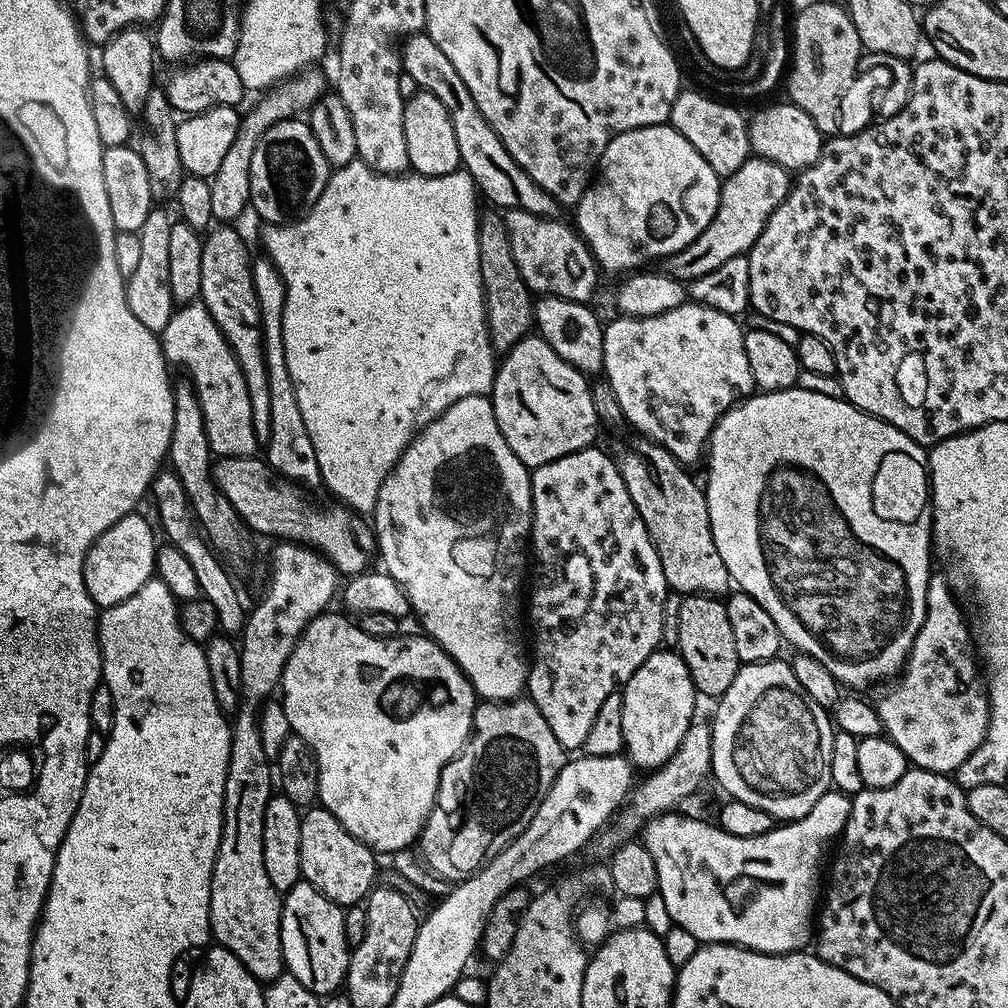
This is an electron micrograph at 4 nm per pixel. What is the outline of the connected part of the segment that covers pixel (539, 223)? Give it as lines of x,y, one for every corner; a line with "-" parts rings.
517,208
507,209
503,217
506,230
510,230
514,262
518,262
518,270
529,290
540,296
557,296
579,304
591,301
601,273
591,250
571,223
563,224
563,219
535,216

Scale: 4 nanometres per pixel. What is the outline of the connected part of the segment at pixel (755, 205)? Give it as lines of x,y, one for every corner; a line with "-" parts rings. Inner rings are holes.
749,155
748,160
734,170
734,174
723,177
718,210
710,226
706,226
706,230
702,230
690,246
678,250
673,256
663,257
663,271
679,280
691,282
702,278
702,274
710,274
710,270
718,270
722,262
730,262
730,258
748,253
754,242
758,242
758,234
762,234
770,214
782,206
786,194
792,189
792,182
789,169
778,166
778,162

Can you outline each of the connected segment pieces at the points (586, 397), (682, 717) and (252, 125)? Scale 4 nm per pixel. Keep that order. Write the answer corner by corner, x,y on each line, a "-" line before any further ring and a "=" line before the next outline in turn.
538,334
524,336
503,353
490,399
506,444
530,470
591,447
600,430
589,377
570,366
=
657,650
634,670
634,674
622,689
624,701
622,702
622,738
624,739
624,752
637,769
651,770
660,768
678,750
678,742
682,742
682,734
691,726
696,712
698,693
694,682
690,678
690,670
686,662
676,650
=
305,69
303,72
296,73
289,81
277,85
263,93
259,100
248,112
241,117
239,132
234,138
233,145
229,152
222,158
222,164
209,179
211,214
215,221
232,222
249,207
251,200
250,194
250,163
254,156
254,149
261,140
262,134
270,126
276,125
279,120
291,119
294,110
308,110
313,104
320,100
321,96
327,91
326,80
321,69

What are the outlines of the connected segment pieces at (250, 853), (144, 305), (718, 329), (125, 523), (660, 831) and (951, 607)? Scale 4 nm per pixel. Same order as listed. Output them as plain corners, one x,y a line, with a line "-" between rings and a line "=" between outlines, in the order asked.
280,542
272,552
272,577
268,580
268,589
264,597
256,604
256,609
247,613
244,631
238,640
241,660
242,707
235,713
232,730
232,749
230,762
226,770
226,790
224,791
224,829
220,839
220,849
212,871
210,886
210,926
211,939
217,945
242,962
246,970
261,982
278,978
285,971
282,954
282,938
280,937
281,893
270,886
270,877
266,875
266,866
262,863
262,817
266,815
266,802
274,794
274,768
262,746
260,718
258,706
269,699
272,691
281,687
284,679
284,667
298,642
298,638
306,630
306,626
316,616
321,616
329,607
332,595
337,595
338,573
336,567
327,557
314,547
301,542
=
154,206
150,214
146,214
146,222
142,222
138,238
142,254
134,274
126,278
124,286
126,306
130,306
130,314
134,314
134,318
138,318
142,326
146,326
146,330
157,334
166,330
174,311
169,275
169,239
174,220
172,216
168,217
167,210
162,207
164,206
=
685,302
674,310
666,310
666,314
657,316
625,316
617,315
617,320
607,321
604,324
604,370
603,375
610,382
614,394
618,398
618,406
622,406
625,421
637,428
641,437
662,445
670,454
674,454
677,462
685,466
692,466
696,459
703,457
706,452
708,437
712,435
714,426
726,414
729,408
735,408
741,400
753,395
756,383
754,374
750,374
750,362
746,362
746,346
744,345
745,329
740,328
741,321
730,314
722,314
722,310
714,310
705,304
=
140,515
118,518
118,522
110,526
110,530
106,530
94,541
86,554
84,581
97,609
103,610
126,602
130,594
138,594
138,590
142,590
146,581
153,579
156,570
158,532
151,519
148,521
=
829,790
800,820
781,823
773,826
769,832
763,832
757,836
735,836
725,831
715,823
707,824
704,820
695,820
692,816
679,816
679,811
663,812
645,822
642,829
642,843
646,850
650,850
650,858
654,858
654,866
658,870
658,882
656,883
658,895
662,902
666,902
666,910
670,914
673,925
680,928
688,936
693,936
700,944
736,944
740,948
749,948
755,952
769,952
770,954
782,954
783,952
798,952
809,947
814,936
814,913
818,908
818,892
816,896
816,879
820,876
820,859
828,848
828,843
835,841
843,832
846,822
850,818
851,799
845,793
=
933,574
928,583
926,618
914,638
908,661
888,686
884,697
875,701
874,707
884,727
883,735
892,740
902,754
906,754
911,767
952,774
958,766
962,766
962,762
966,762
966,758
970,758
970,754
974,754
974,750
978,750
978,746
982,746
990,718
986,680
982,675
973,629
972,632
968,629
968,620
951,586
940,574

